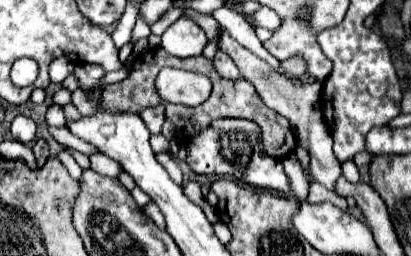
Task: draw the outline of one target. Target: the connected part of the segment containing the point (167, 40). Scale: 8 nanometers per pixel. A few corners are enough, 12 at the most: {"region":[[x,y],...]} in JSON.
{"region":[[179,18],[161,36],[161,48],[177,58],[199,56],[205,32]]}

